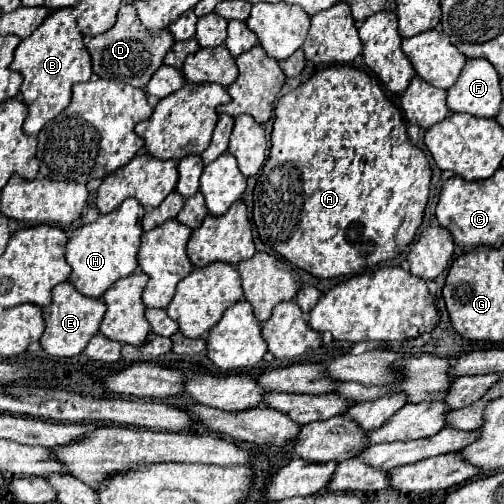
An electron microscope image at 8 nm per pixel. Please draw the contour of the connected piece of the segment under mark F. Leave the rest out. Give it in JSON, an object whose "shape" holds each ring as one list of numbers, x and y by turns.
{"shape":[[483,58,467,60,457,82,447,90,447,106,451,112,495,118,501,102,499,74]]}

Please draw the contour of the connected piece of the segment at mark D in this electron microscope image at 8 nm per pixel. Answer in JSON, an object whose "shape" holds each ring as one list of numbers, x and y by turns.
{"shape":[[121,6,115,26,109,32,91,38,87,50,91,54,93,72,99,78,121,80,125,84,133,84,135,88,143,88,147,80,155,74,155,70,163,64,163,56,173,46,173,42,175,40,169,32,149,32,137,20,137,12,133,12,133,8]]}

